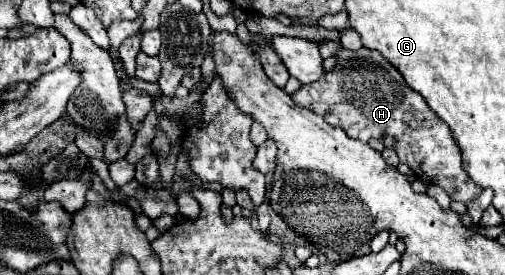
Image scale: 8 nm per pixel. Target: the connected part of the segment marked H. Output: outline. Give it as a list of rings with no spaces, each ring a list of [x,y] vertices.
[[[341,48],[333,56],[337,64],[331,72],[313,84],[301,86],[291,96],[297,106],[319,114],[327,124],[341,128],[353,140],[381,140],[385,148],[397,152],[399,160],[405,162],[421,182],[441,186],[451,200],[467,204],[483,192],[463,170],[459,146],[455,146],[447,124],[443,124],[427,102],[405,84],[393,64],[369,48],[359,48],[355,52]]]

